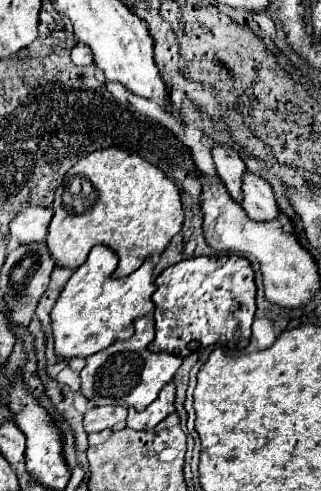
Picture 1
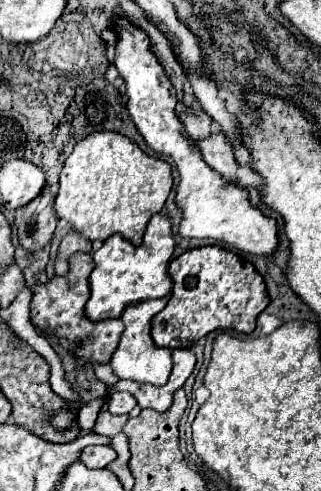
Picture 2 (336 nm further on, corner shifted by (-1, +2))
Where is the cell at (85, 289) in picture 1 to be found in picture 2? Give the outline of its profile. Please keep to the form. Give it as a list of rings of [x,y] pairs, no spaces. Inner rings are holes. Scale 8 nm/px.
[[[156,213],[146,227],[146,241],[132,247],[120,235],[112,235],[104,245],[94,251],[94,269],[90,273],[90,299],[86,303],[86,317],[90,321],[116,319],[122,315],[124,307],[148,299],[166,297],[172,291],[172,279],[168,275],[168,265],[174,253],[172,221],[168,215]]]

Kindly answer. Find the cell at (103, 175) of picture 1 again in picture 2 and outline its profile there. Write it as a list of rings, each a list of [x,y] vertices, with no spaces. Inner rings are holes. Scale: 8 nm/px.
[[[100,131],[84,137],[74,145],[74,151],[66,157],[60,173],[60,191],[54,201],[60,219],[66,219],[78,233],[90,241],[106,241],[110,235],[122,235],[132,245],[140,245],[148,219],[164,207],[164,201],[172,189],[172,167],[158,159],[146,155],[134,141],[114,131]]]

